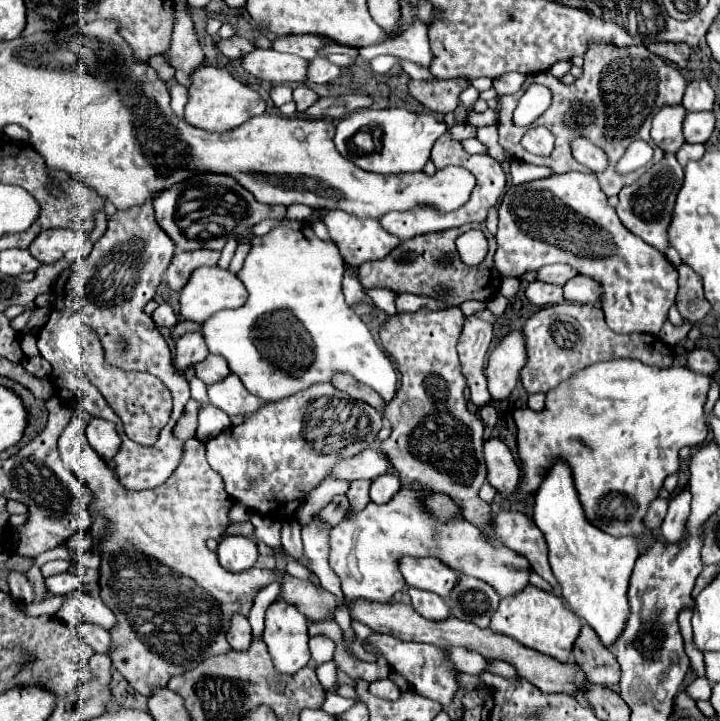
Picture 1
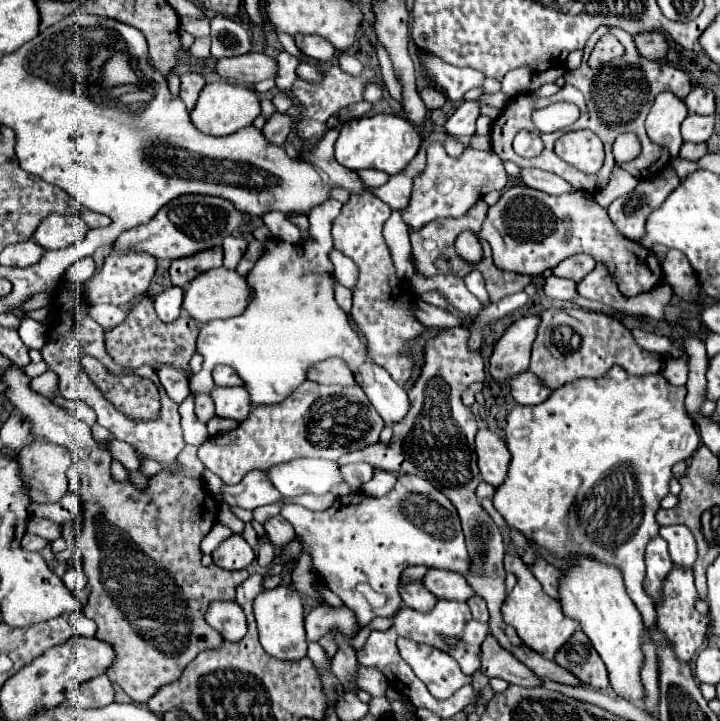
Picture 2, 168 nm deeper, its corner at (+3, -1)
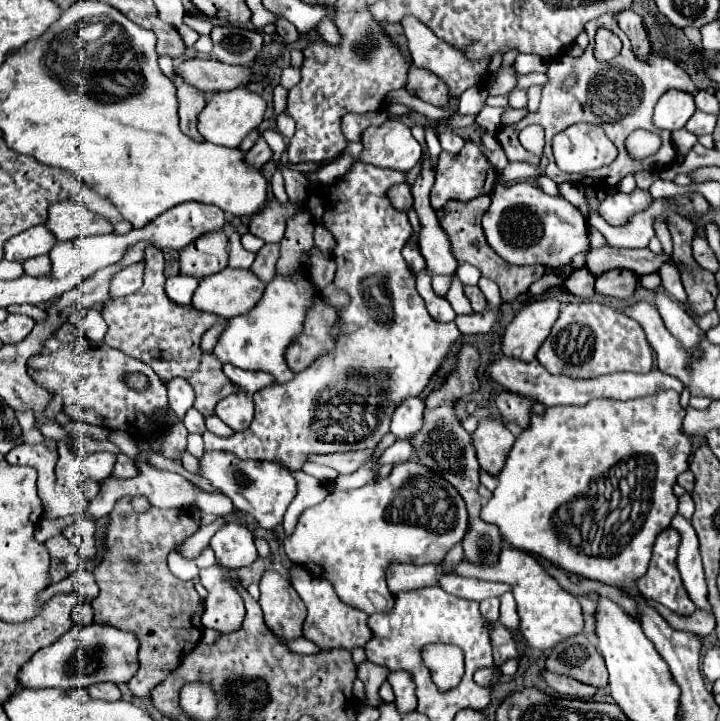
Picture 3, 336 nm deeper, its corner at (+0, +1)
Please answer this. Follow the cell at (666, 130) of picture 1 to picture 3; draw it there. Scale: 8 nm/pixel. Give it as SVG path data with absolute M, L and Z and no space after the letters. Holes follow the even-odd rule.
M667 91L657 107L655 107L655 115L653 115L653 123L659 129L669 129L669 131L677 131L681 127L685 127L685 123L689 121L689 117L695 113L695 101L691 93L685 91Z

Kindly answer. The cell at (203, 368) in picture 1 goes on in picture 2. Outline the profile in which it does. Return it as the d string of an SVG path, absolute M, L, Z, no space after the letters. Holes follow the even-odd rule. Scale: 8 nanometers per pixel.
M218 365L218 367L214 367L212 379L214 379L214 383L220 385L220 387L242 385L242 381L240 381L240 377L236 375L236 371L234 371L232 367L228 367L228 365Z

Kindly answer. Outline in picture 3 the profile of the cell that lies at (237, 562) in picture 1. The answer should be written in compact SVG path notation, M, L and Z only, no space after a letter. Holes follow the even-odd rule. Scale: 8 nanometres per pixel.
M223 525L211 539L211 549L217 563L239 569L251 565L257 559L257 549L253 543L253 533L243 525Z

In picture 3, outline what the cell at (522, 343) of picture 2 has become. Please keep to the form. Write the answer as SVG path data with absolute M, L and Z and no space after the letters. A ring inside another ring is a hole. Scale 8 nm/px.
M543 297L529 301L507 325L501 347L507 357L521 361L535 359L541 343L547 339L555 325L563 303L555 297Z

